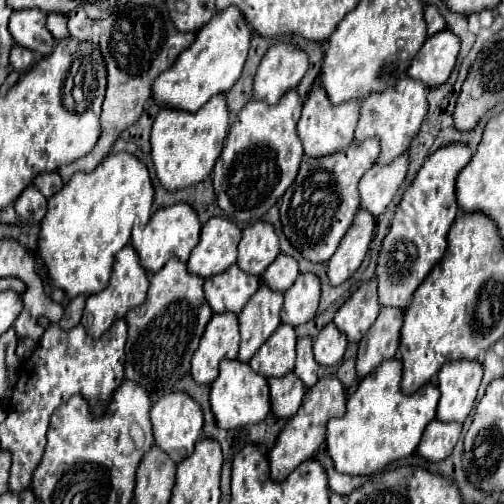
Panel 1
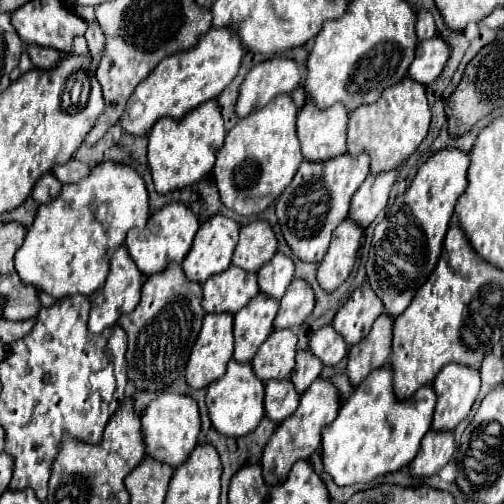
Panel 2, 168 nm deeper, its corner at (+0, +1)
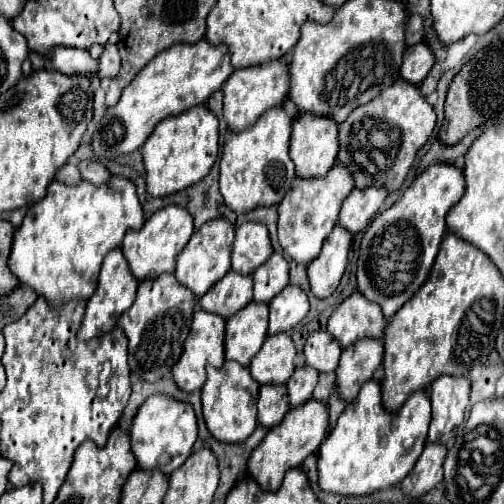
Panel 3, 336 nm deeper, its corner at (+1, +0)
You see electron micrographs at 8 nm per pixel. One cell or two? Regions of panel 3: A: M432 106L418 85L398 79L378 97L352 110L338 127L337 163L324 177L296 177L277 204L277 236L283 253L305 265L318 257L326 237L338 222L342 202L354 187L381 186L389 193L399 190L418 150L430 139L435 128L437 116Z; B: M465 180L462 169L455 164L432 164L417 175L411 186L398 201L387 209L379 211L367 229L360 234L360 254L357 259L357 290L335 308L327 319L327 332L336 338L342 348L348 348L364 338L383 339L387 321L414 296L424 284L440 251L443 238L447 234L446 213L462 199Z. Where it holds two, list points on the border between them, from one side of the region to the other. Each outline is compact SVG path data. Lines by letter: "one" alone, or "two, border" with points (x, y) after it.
A: two, border (337, 163), (340, 163), (351, 175), (355, 186)
B: two, border (357, 290), (381, 309), (381, 314), (386, 321)

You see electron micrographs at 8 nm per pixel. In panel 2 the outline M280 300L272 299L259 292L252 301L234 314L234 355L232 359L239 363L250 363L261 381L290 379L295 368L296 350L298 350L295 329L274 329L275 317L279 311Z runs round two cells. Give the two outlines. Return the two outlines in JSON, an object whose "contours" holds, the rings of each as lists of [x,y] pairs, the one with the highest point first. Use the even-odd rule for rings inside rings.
{"contours":[[[[259,292],[252,301],[234,314],[234,355],[239,363],[250,363],[274,330],[280,300]]],[[[274,329],[250,362],[261,381],[290,379],[295,368],[298,337],[295,329]]]]}

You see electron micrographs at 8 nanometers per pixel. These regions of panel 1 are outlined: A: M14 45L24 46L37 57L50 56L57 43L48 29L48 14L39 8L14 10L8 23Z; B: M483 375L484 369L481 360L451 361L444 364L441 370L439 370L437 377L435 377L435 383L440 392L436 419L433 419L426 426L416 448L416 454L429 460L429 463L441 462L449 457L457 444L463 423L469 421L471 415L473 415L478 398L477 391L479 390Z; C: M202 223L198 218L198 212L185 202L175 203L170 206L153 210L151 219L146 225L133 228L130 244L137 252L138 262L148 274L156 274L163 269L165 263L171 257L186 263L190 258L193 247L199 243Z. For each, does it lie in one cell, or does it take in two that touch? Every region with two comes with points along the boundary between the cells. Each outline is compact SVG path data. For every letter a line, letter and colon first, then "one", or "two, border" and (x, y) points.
A: one
B: two, border (436, 419), (446, 422), (454, 421), (462, 425)
C: one

